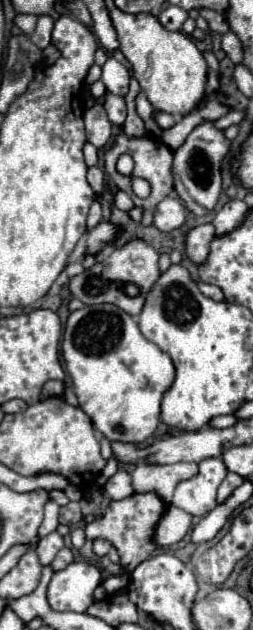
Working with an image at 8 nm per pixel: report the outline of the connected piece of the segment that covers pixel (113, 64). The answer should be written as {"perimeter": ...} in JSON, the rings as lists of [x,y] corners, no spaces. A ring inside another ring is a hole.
{"perimeter":[[[108,56],[106,64],[102,66],[102,82],[108,92],[126,96],[128,94],[128,82],[130,82],[130,72],[124,64],[120,64],[116,58]]]}

